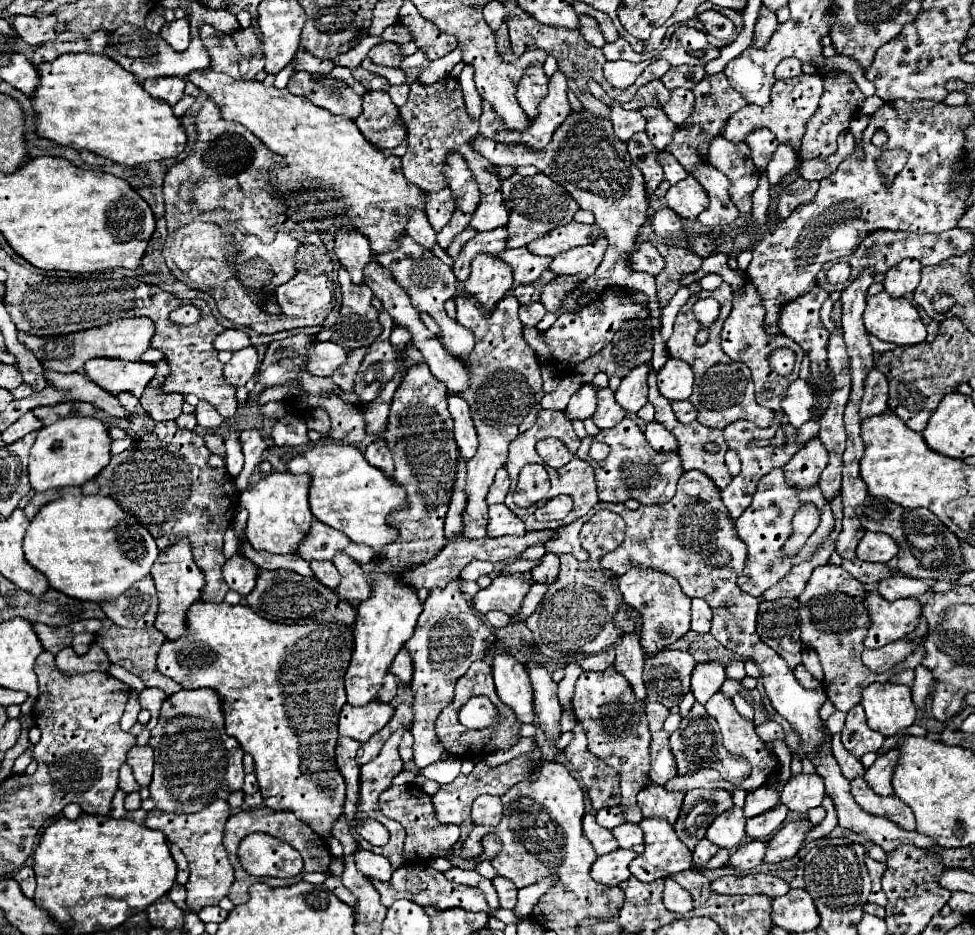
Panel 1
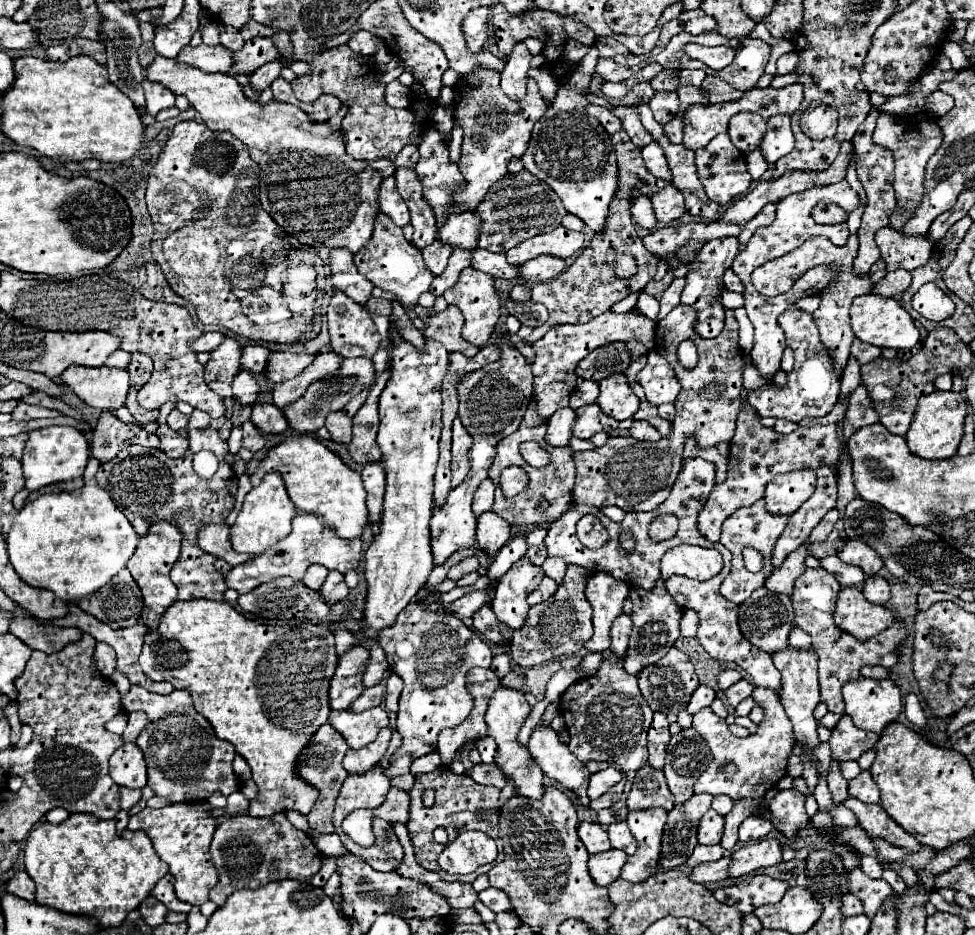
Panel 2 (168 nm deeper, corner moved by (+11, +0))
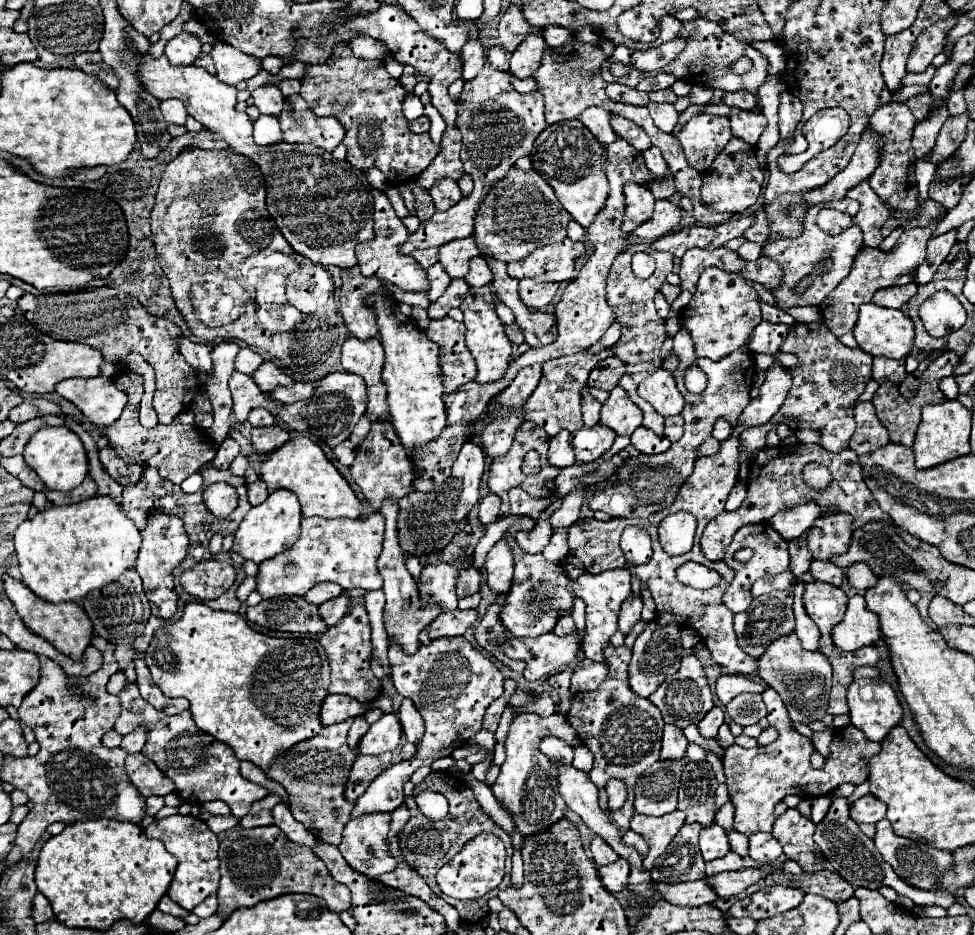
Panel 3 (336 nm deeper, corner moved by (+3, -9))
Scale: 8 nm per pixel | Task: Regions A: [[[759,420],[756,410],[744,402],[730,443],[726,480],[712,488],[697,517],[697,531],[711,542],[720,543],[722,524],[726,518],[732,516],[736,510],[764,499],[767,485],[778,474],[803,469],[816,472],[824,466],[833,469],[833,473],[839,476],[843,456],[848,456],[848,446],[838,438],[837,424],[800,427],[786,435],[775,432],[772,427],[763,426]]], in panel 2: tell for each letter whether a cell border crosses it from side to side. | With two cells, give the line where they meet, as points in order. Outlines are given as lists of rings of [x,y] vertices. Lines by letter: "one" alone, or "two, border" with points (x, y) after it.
A: one

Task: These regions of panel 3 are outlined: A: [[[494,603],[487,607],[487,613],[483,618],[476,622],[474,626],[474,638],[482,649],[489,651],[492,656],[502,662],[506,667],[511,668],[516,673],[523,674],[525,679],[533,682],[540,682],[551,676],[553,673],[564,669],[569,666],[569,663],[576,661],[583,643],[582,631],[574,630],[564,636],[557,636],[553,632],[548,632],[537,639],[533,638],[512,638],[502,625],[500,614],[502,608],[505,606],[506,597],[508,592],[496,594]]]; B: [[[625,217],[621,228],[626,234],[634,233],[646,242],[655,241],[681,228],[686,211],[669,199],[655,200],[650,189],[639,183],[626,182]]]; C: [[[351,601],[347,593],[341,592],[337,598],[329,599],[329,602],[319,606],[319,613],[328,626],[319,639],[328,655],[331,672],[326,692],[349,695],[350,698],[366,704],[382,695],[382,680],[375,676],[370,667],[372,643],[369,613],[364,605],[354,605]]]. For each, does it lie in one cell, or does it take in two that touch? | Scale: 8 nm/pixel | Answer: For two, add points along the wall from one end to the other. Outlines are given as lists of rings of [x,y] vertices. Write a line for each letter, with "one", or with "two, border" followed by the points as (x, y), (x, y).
A: two, border (509, 637), (501, 648), (511, 658), (519, 658), (524, 661), (523, 674)
B: two, border (656, 201), (653, 205), (652, 216), (631, 231)
C: two, border (352, 604), (339, 622), (328, 627)

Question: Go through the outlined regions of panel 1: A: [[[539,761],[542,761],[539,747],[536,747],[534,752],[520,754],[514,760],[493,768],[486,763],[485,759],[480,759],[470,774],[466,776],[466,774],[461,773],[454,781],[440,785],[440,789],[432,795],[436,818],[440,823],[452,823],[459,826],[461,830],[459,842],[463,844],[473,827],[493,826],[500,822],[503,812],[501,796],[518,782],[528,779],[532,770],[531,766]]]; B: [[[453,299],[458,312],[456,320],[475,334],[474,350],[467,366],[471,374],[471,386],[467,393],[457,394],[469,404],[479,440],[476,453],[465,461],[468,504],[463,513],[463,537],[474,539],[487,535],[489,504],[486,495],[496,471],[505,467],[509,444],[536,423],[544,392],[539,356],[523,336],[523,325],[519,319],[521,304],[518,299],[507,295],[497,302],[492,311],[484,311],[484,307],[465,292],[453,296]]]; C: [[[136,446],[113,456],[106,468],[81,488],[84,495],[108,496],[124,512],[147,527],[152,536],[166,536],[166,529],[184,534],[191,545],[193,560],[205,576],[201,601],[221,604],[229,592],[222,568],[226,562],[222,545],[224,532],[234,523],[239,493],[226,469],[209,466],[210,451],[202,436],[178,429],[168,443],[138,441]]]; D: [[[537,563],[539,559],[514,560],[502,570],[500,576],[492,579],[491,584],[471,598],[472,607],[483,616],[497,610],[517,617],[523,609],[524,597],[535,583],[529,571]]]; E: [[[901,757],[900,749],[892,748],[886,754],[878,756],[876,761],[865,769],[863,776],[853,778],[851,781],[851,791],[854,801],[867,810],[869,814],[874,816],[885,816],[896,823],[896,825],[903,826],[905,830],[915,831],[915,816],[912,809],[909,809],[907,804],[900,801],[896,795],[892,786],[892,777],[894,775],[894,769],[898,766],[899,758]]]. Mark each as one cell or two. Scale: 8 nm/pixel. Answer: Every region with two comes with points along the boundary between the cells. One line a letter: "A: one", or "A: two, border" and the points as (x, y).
A: two, border (500, 797), (495, 794), (481, 794), (471, 804), (470, 816), (473, 826)
B: one
C: one
D: two, border (528, 571), (510, 572), (501, 575)
E: two, border (863, 776), (867, 784), (880, 795), (893, 795)

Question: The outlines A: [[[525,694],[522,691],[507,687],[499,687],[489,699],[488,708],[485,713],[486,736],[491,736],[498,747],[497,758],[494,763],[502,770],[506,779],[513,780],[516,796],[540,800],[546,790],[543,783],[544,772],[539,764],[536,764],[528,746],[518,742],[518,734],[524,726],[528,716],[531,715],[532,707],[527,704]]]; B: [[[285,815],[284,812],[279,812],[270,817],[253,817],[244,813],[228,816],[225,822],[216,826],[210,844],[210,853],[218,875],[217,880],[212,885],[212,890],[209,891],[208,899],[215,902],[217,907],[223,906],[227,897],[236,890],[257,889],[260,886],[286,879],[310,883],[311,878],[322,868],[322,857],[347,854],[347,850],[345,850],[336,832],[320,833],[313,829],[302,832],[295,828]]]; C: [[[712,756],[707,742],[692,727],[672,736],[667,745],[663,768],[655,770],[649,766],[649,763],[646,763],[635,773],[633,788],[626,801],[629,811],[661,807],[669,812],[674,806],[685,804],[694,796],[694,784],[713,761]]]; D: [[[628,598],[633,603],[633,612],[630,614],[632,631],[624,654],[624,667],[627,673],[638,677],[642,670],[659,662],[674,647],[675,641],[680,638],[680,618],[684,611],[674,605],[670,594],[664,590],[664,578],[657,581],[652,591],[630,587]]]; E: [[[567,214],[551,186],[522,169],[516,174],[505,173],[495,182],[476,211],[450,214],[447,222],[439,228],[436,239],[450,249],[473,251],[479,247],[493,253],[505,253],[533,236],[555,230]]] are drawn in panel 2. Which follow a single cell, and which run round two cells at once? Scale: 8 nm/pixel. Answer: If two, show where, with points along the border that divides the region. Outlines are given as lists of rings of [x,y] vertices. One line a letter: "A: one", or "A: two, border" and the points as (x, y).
A: one
B: two, border (306, 832), (313, 844), (322, 856)
C: two, border (662, 768), (668, 789), (673, 796), (674, 805)
D: one
E: two, border (476, 211), (475, 214), (478, 217), (476, 244), (478, 246)

